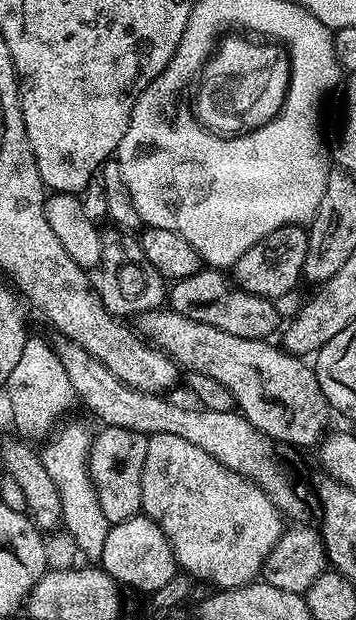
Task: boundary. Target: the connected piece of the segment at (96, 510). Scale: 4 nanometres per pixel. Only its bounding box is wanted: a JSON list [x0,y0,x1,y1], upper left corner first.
[41,430,112,560]

